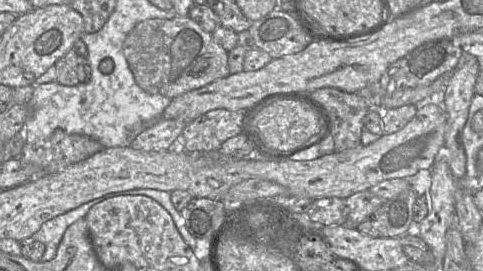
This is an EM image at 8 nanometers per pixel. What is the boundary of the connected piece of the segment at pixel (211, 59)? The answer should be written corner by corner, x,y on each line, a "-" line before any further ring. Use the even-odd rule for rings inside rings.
188,16
139,22
125,38
122,50
137,85
150,94
169,99
230,74
228,52

